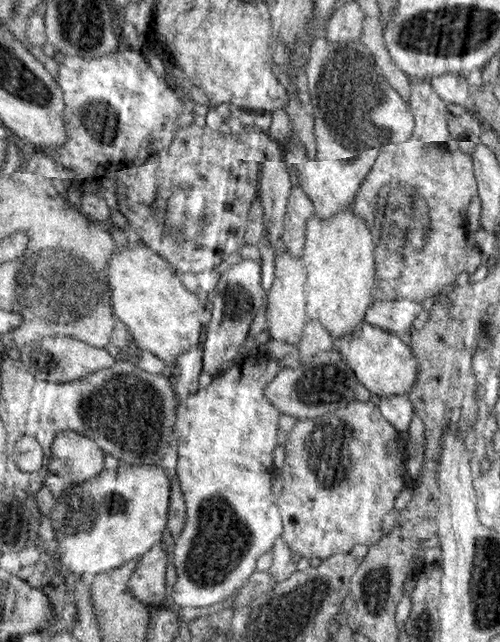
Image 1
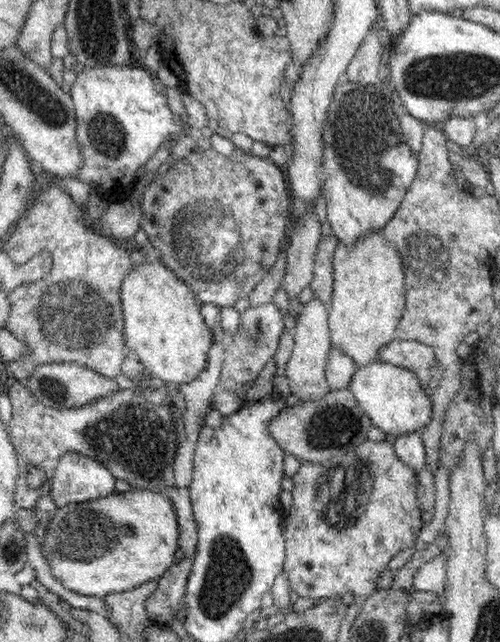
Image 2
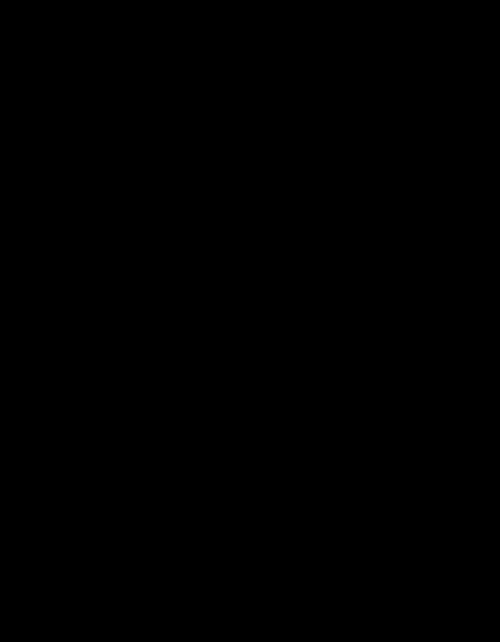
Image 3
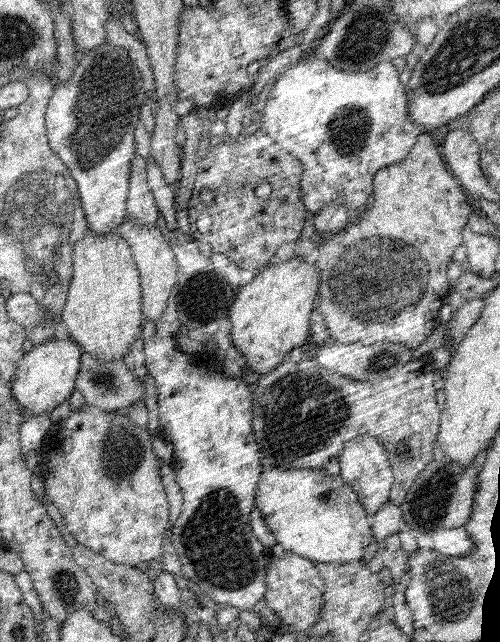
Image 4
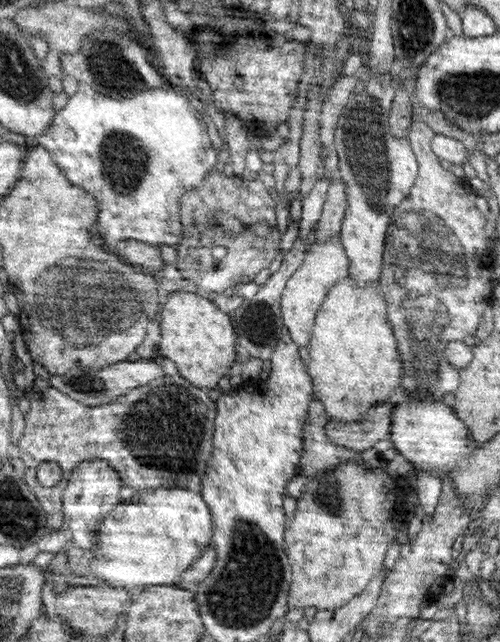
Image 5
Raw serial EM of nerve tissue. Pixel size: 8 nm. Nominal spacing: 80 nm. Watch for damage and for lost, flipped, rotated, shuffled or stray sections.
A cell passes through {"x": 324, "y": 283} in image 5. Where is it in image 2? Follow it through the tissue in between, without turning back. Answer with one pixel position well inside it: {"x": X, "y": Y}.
{"x": 304, "y": 371}

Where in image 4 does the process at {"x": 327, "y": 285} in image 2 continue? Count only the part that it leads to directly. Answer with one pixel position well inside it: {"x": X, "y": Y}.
{"x": 142, "y": 209}

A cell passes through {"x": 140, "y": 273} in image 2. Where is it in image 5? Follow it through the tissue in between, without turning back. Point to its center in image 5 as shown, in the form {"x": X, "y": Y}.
{"x": 198, "y": 336}

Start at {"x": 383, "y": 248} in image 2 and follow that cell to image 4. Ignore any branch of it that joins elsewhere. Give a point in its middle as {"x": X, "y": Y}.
{"x": 104, "y": 312}

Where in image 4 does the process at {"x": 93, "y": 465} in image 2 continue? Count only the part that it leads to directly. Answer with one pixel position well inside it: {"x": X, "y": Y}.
{"x": 363, "y": 464}

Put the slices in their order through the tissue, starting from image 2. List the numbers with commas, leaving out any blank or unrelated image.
2, 1, 4, 5

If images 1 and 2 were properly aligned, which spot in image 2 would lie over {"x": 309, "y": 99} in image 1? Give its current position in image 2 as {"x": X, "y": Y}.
{"x": 323, "y": 139}

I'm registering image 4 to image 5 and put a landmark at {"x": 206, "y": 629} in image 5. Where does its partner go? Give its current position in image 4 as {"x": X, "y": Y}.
{"x": 255, "y": 596}

